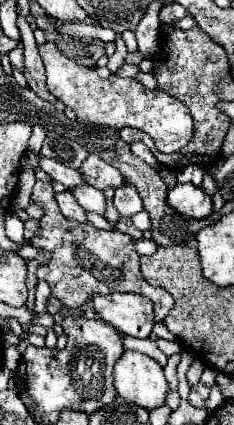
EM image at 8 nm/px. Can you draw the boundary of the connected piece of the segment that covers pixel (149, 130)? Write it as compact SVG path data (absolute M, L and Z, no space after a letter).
M47 39L47 43L39 45L39 55L47 69L49 91L77 113L77 121L107 125L113 129L123 129L123 127L141 129L147 135L151 135L155 147L161 153L179 151L191 141L193 121L189 109L175 97L167 95L165 91L157 91L157 89L151 91L145 89L135 79L121 79L117 75L111 75L109 79L101 79L93 67L83 67L73 59L65 57L57 49L53 39Z

